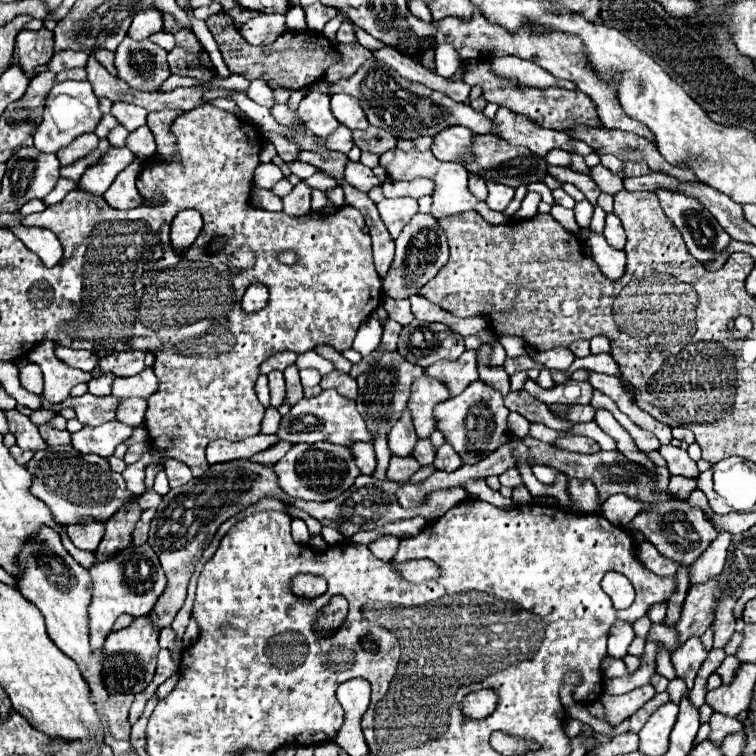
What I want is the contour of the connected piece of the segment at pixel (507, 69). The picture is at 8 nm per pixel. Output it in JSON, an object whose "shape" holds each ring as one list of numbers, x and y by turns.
{"shape":[[501,56,501,58,493,58,489,64,491,64,491,68,493,68,493,72,497,76,519,80,519,84,525,84,525,86,537,86,537,88,559,86,559,88,575,90,573,82,557,80,557,78,553,78,549,74,541,76,541,72,545,72,545,70,535,66,529,60,521,60,521,58,515,58,515,56]]}

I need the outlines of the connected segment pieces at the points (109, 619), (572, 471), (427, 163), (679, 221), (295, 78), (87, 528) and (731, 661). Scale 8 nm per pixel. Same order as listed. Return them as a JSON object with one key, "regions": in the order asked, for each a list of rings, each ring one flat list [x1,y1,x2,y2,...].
{"regions":[[[149,544,143,546,131,546,125,552,119,552,113,560,93,564,89,568,93,576,93,600,89,604,89,618,91,618,91,648,101,648,107,634,113,628,113,622,121,614,131,616,145,616,155,606,157,598,165,590,167,578,159,564,157,554,151,550]],[[525,436,525,446,529,448,531,466,533,464,551,466,567,474,569,478,593,482,599,494,597,498,599,504,603,504,609,496,619,492,639,498,645,504,645,512,633,518,633,522,629,524,629,532,641,532,661,552,661,556,677,562,679,566,693,564,707,550,707,546,717,538,713,526,707,522,701,510,691,508,685,500,677,500,667,494,667,484,671,478,667,468,655,468,649,472,643,466,629,462,621,452,597,452,587,456,587,454,553,448,553,445,545,444,531,436]],[[393,148,385,154,381,154,379,164,385,168,387,176,393,178,393,180,413,180,415,176,433,180,433,184,435,184,435,188,431,192,431,198,433,198,431,216,433,218,443,218,443,216,453,216,453,214,461,214,461,212,467,212,467,210,475,210,475,206,479,202,467,188,467,176,469,176,467,170,459,162,441,162,441,160,437,160,431,154,431,150,403,152,399,148]],[[657,188,655,190,659,204,665,212,665,216,675,224,675,228,681,232,689,252,699,260,699,262,707,262,709,258,713,258,715,254,723,252,725,246,731,242,731,238,727,236,727,232,721,228,721,224,717,224,717,220,713,220,713,216,709,214,709,210,705,210,697,200,681,194,681,192,671,192,671,190,663,190]],[[217,14,207,20,207,26,219,44,223,60,231,74,245,76,247,80,263,78,273,90,275,88,289,88,289,90,303,90,323,78,323,72,339,60,337,50,333,44,319,32,287,32,287,36,279,36,269,46,253,46,241,38,233,20,227,14]],[[89,520,89,524,71,524,71,526,67,526,67,536,71,538,71,542,77,548,89,550,89,552,97,550,103,534,105,534,105,526,103,524,93,524,93,520]],[[727,656,727,658,721,662,721,666,717,668,717,674,721,676,723,684,729,684,729,682,733,680,735,670,737,670,737,666,739,666,739,664,741,664,741,662,739,662,735,656]]]}

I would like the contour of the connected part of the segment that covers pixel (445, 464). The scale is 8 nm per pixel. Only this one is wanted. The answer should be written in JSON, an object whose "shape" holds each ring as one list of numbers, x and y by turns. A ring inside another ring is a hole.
{"shape":[[443,444,437,450,435,456,435,468,443,470,443,472,455,472,457,468,461,468,461,458,457,456,457,452,453,452,453,448,449,448,449,444]]}

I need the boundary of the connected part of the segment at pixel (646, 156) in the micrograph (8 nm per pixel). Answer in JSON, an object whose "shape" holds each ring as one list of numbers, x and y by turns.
{"shape":[[573,128,571,136,577,140,587,142,597,154,613,154,621,162,647,162,651,168,665,172,669,176,675,176,679,180,689,180,695,182,697,178,689,168,681,166,671,166,655,148,653,142,633,136,631,132,621,132,621,130,607,130,607,128]]}

